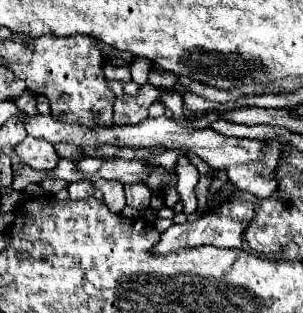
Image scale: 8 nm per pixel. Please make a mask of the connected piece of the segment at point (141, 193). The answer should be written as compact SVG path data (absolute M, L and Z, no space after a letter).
M133 183L133 185L125 187L125 201L129 207L133 207L137 211L145 211L145 209L149 209L149 199L151 199L151 191L147 189L147 185Z

